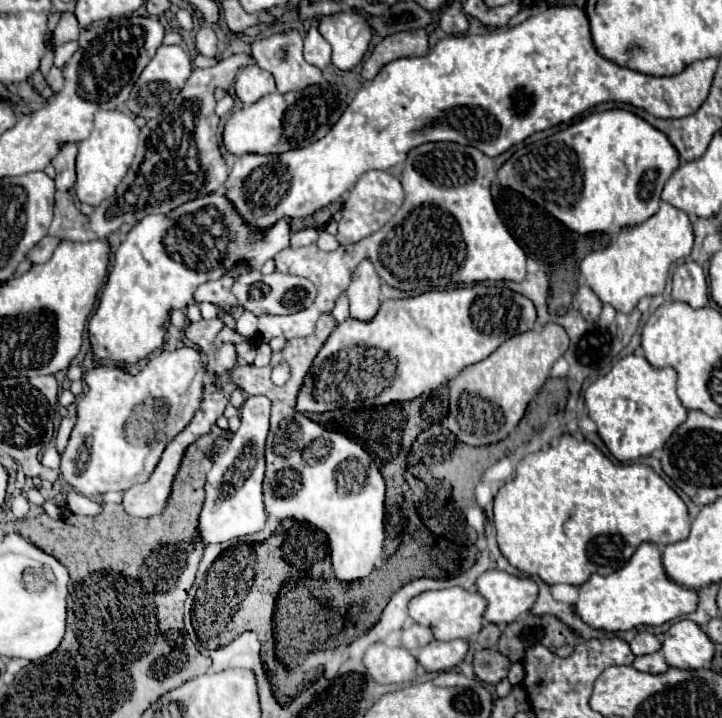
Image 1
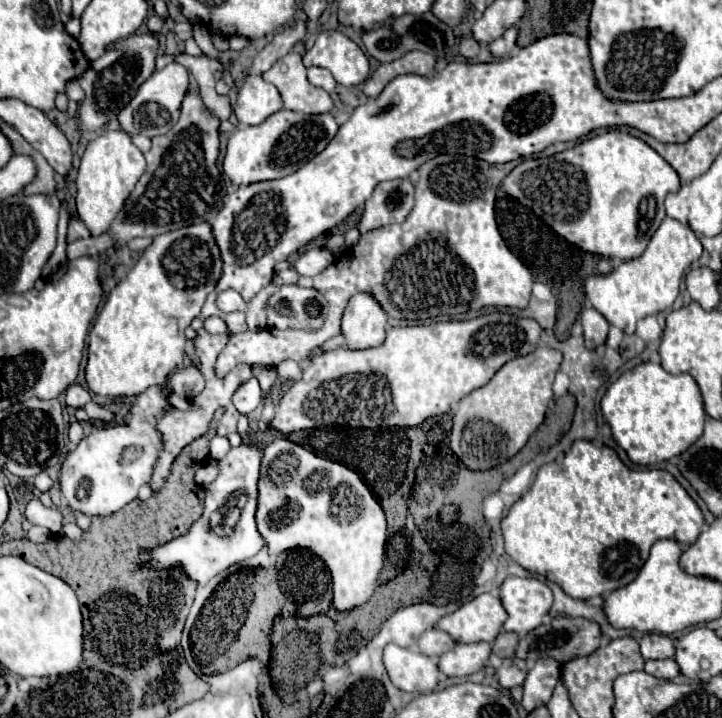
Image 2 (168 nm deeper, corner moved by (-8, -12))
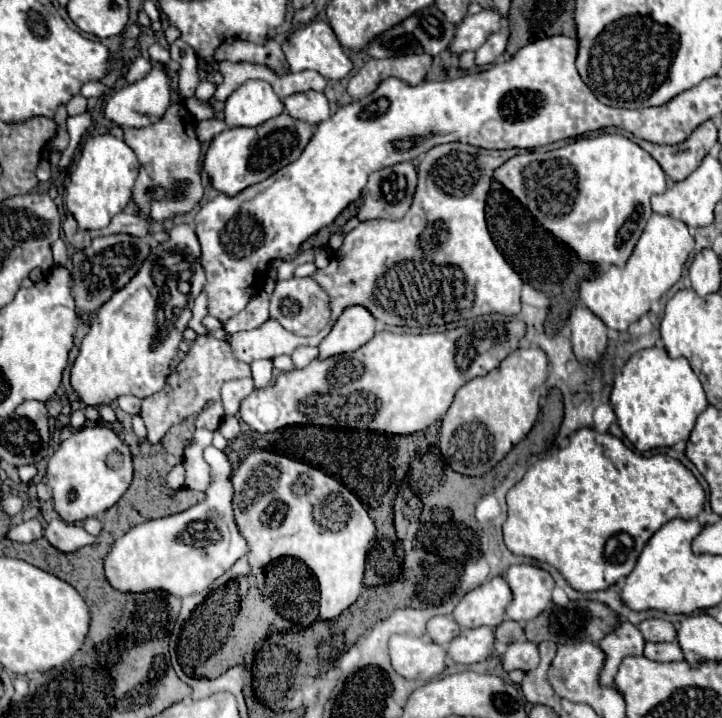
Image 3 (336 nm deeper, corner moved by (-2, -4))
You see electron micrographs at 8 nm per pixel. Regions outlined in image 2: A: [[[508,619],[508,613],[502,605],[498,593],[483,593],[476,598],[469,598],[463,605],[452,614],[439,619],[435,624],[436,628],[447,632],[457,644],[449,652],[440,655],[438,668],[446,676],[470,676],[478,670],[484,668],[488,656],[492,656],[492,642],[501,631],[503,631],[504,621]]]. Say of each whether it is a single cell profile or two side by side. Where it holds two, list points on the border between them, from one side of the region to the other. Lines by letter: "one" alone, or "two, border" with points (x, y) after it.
A: two, border (487, 642), (472, 642), (457, 643)

